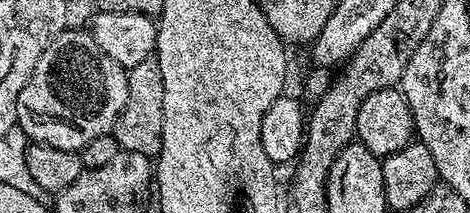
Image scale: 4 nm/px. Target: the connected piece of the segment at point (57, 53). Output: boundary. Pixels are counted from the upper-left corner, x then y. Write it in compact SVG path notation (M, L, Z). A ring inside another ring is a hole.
M64 30L40 54L24 90L20 90L20 98L16 98L17 127L24 130L27 141L36 144L56 146L60 150L78 152L92 138L100 138L113 133L114 123L124 110L124 102L128 98L127 69L121 68L90 37L89 31L70 32Z

